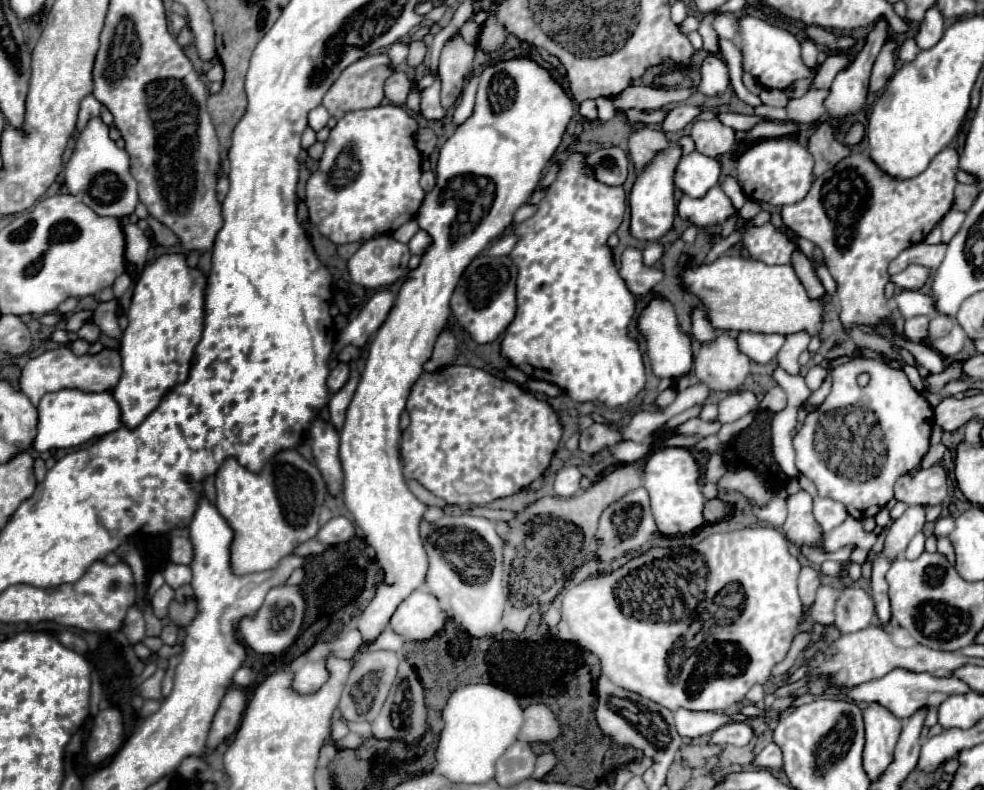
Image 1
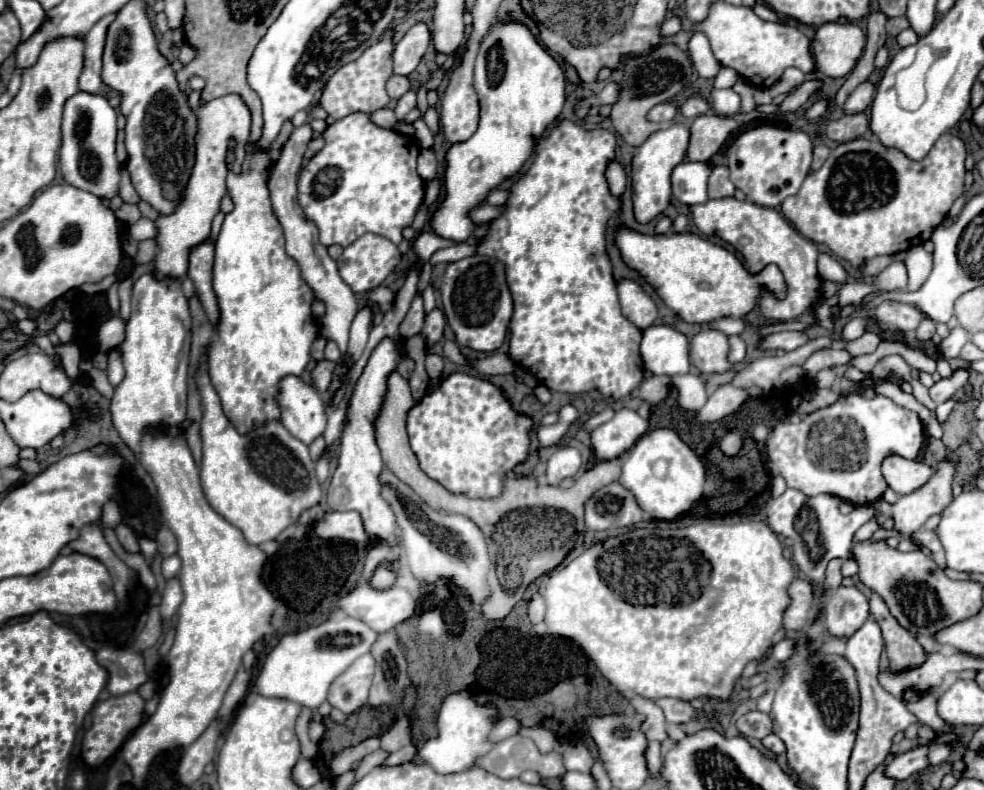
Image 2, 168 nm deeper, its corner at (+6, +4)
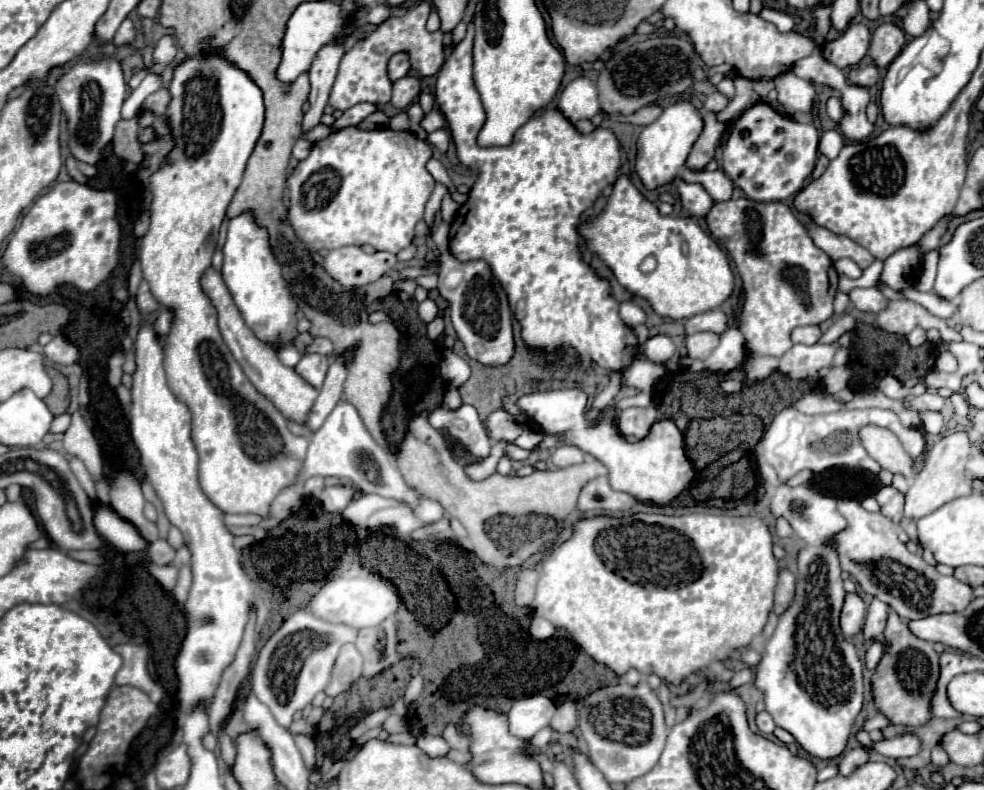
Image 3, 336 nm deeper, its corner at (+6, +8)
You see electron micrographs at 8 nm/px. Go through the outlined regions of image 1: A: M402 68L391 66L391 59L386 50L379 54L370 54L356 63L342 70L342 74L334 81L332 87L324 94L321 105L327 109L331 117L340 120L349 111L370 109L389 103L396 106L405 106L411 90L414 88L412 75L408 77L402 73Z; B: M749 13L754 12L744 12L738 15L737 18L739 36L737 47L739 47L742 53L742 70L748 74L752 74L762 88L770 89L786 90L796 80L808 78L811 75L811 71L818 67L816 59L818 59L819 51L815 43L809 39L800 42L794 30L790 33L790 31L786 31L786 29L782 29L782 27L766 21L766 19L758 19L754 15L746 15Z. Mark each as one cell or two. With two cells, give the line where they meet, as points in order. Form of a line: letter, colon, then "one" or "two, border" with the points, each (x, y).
A: two, border (396, 69), (384, 81), (383, 91), (385, 100)
B: two, border (801, 42), (801, 60), (811, 70)

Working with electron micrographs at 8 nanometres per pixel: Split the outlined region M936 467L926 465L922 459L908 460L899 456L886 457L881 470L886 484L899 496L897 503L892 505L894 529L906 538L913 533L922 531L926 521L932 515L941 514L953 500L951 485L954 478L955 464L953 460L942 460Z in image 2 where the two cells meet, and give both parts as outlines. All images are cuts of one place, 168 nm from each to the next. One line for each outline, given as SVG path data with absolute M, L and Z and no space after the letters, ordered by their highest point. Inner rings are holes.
M899 456L886 457L881 470L886 484L898 496L914 493L933 477L935 468L926 465L922 459L908 460Z
M953 460L937 463L933 477L922 488L908 495L899 496L892 505L894 529L906 538L922 531L932 515L941 514L953 500L951 485L954 478Z

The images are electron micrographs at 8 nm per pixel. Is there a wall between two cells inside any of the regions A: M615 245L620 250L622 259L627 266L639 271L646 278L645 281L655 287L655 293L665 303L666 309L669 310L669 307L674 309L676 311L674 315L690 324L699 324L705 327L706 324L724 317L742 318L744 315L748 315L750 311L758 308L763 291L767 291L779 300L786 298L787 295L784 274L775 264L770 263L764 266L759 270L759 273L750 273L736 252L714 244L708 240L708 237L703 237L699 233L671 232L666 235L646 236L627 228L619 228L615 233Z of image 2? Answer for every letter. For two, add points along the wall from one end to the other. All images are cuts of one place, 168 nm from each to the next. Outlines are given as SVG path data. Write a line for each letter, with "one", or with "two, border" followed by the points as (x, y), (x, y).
A: one

